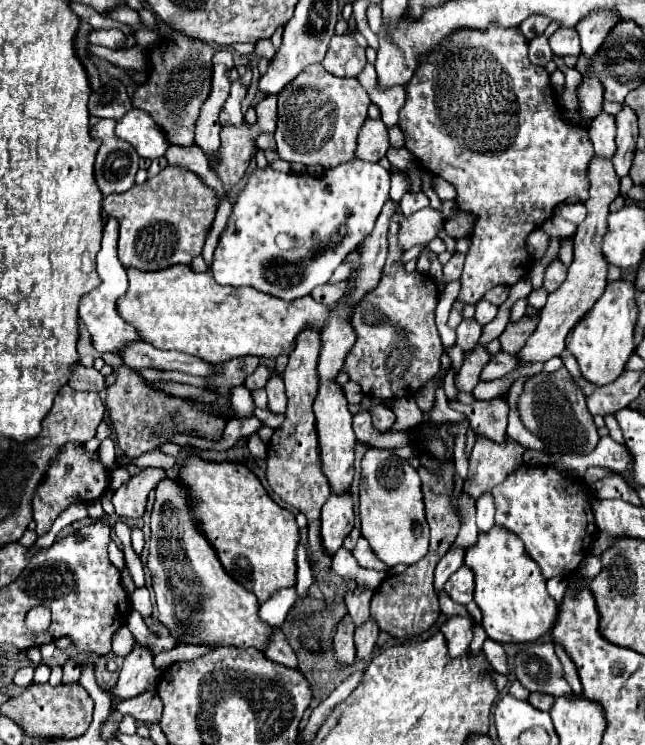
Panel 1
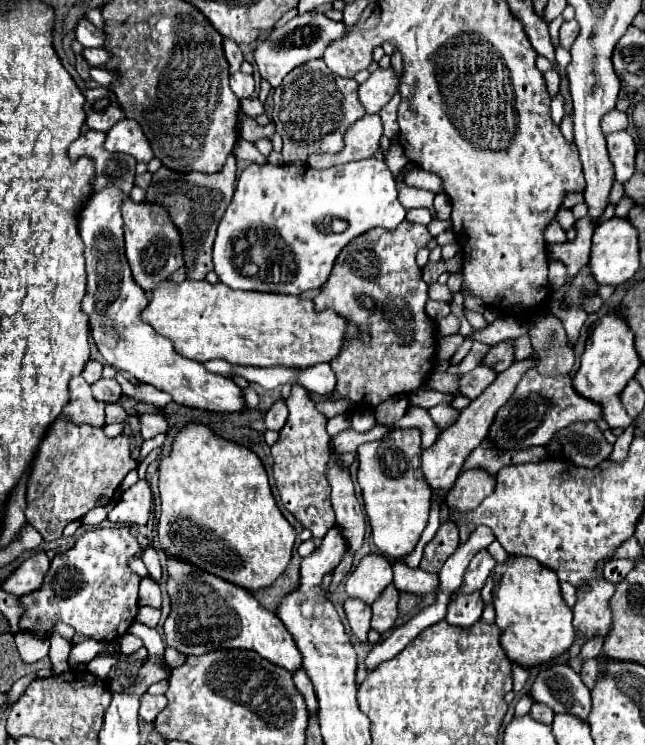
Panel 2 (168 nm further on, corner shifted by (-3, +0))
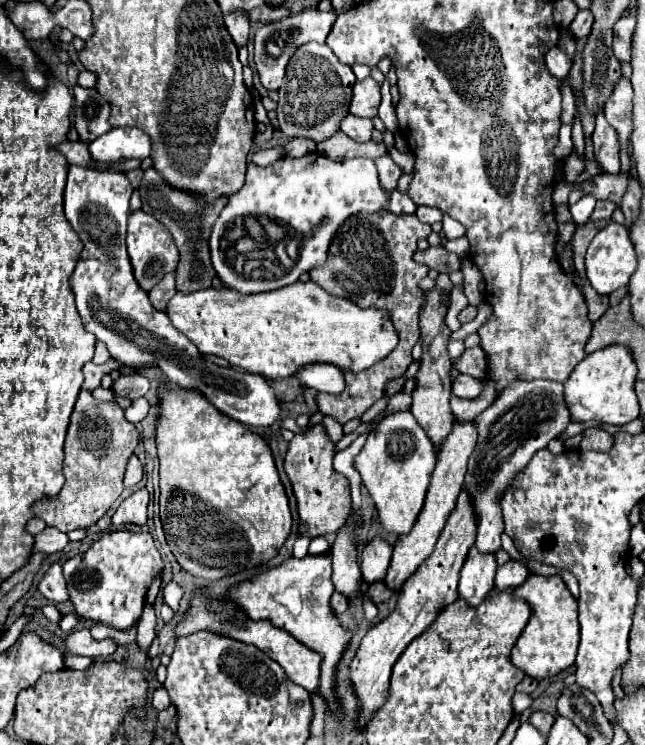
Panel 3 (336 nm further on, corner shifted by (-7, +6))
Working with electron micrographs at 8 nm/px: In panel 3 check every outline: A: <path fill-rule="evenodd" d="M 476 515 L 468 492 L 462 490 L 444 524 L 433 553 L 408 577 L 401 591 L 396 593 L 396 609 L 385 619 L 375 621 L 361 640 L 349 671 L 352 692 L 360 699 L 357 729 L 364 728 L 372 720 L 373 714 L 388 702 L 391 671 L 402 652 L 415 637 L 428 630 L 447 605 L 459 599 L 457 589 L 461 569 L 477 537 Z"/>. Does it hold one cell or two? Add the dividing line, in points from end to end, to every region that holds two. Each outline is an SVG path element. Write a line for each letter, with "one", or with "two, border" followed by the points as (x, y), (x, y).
A: one

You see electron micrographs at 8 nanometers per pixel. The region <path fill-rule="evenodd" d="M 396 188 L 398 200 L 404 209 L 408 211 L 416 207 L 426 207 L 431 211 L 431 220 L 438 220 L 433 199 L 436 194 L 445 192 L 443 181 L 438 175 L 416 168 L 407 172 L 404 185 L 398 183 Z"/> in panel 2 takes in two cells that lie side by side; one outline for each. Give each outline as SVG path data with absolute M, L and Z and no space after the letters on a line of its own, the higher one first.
M416 168L413 171L405 174L405 184L412 187L419 187L432 191L432 193L439 194L444 193L444 184L442 179L434 173L424 171L422 168Z
M404 183L396 185L396 190L398 191L398 200L402 203L404 209L413 209L416 207L426 207L431 211L431 220L438 220L436 211L434 211L433 203L435 193L425 189L420 189L419 187L412 187Z

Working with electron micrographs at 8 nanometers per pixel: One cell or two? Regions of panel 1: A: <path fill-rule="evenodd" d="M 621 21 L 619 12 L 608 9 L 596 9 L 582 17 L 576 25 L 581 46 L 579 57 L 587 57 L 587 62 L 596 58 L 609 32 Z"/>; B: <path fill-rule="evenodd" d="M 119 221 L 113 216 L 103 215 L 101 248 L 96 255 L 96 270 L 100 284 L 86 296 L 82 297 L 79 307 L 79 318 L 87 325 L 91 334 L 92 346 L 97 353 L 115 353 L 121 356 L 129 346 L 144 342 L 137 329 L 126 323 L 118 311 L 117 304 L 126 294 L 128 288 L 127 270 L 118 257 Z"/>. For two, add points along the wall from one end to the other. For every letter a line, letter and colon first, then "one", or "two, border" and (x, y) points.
A: one
B: one

